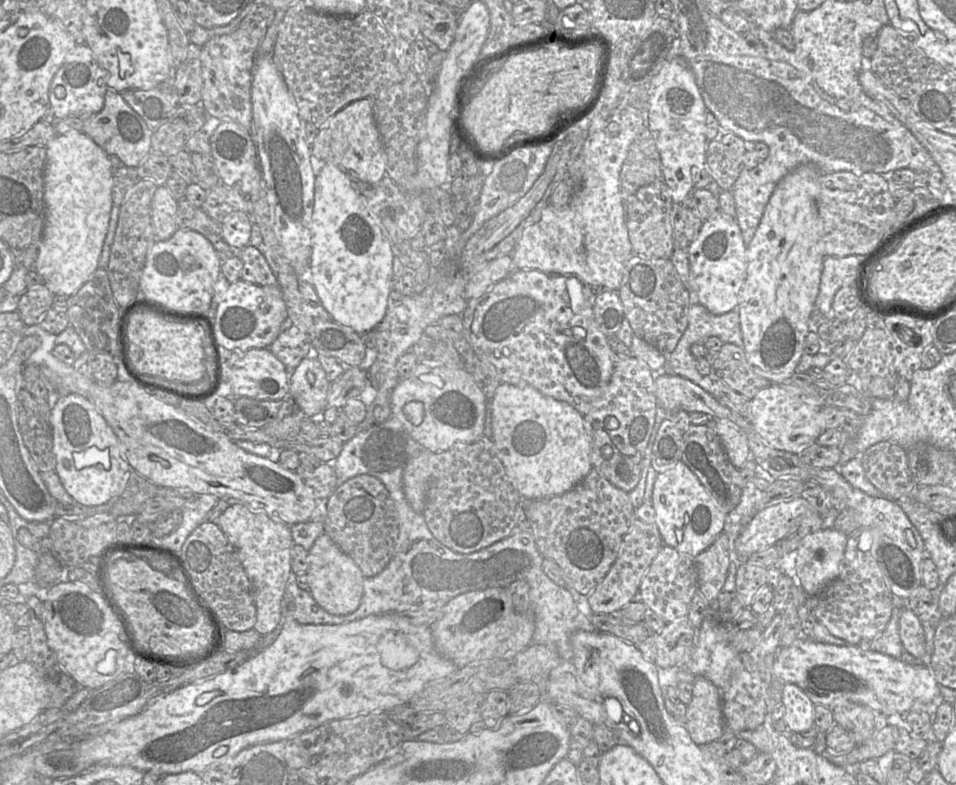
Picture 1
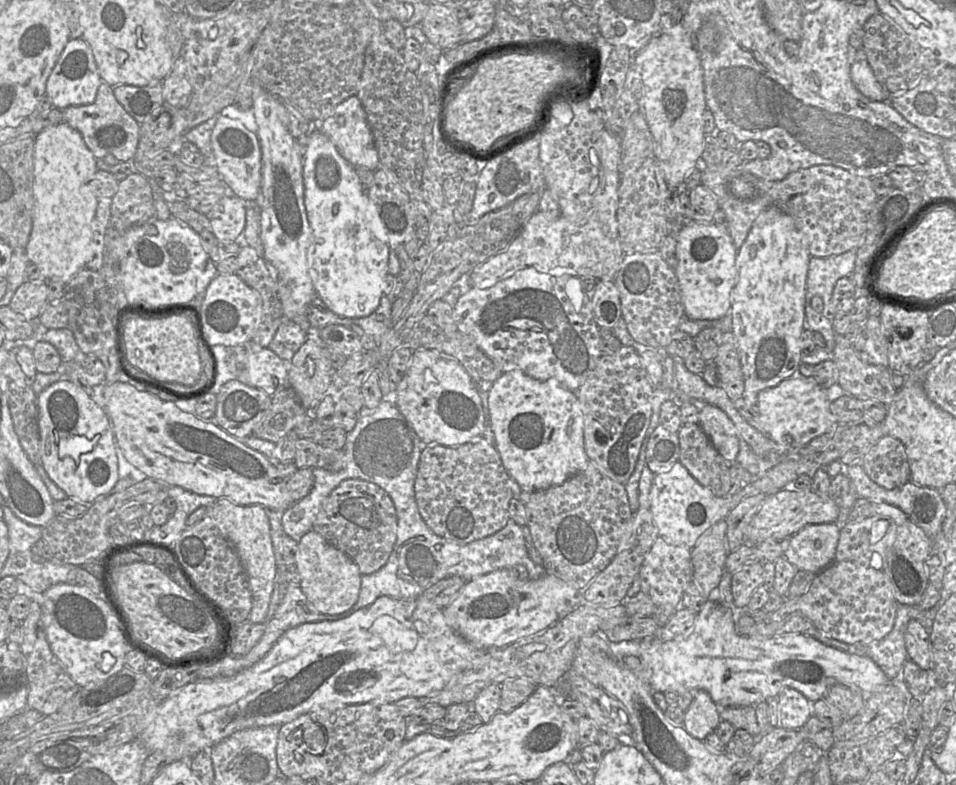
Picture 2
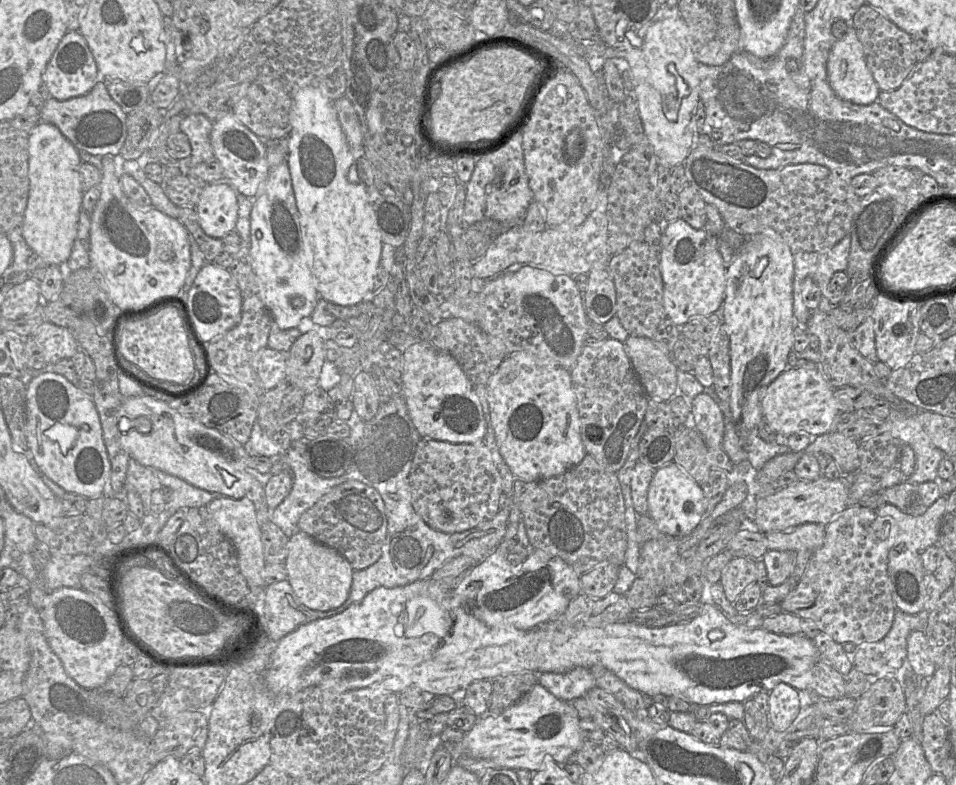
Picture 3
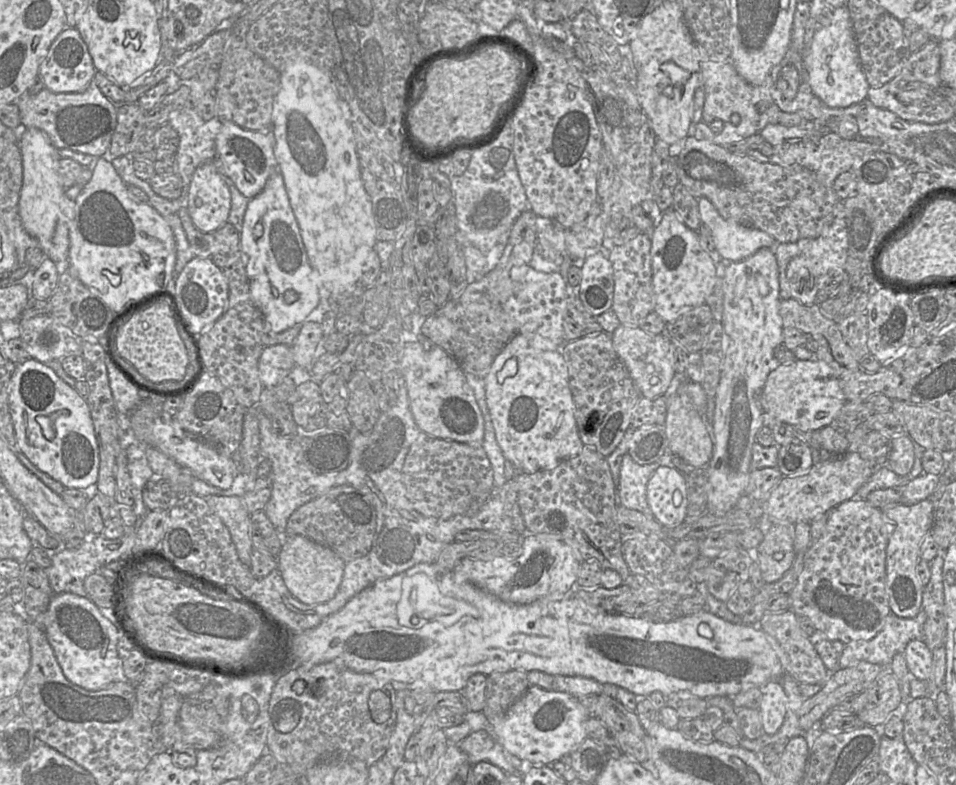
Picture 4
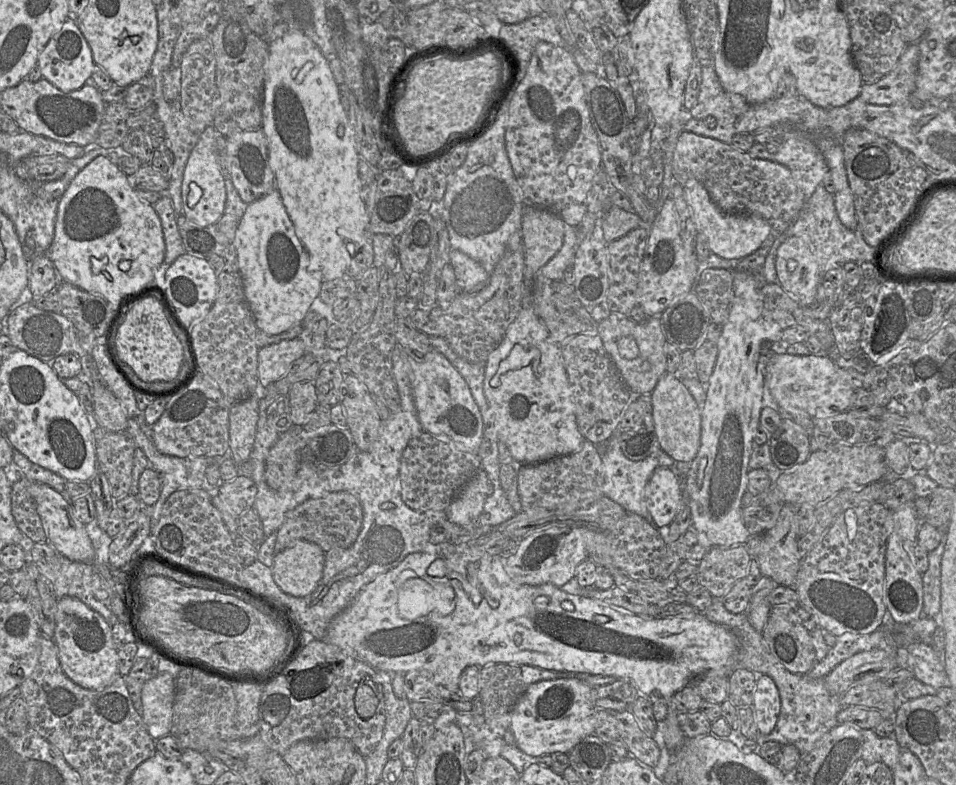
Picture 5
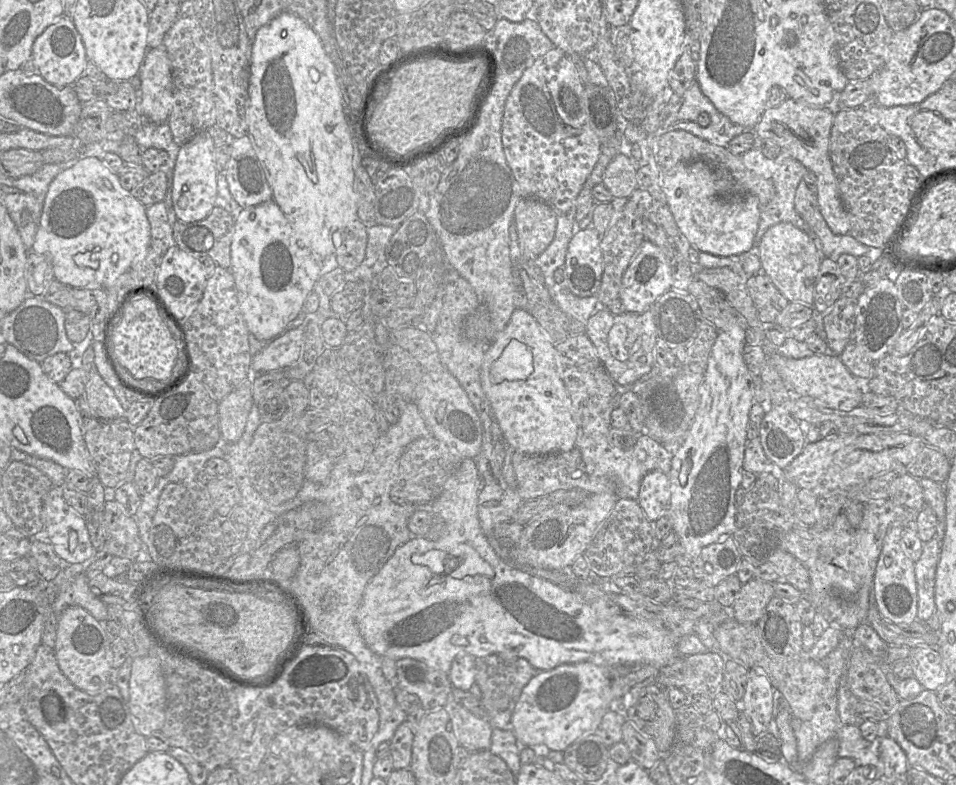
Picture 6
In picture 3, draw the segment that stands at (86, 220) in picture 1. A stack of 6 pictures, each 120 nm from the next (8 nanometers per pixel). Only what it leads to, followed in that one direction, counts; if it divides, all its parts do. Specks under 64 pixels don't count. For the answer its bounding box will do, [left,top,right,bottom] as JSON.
[22,121,83,265]

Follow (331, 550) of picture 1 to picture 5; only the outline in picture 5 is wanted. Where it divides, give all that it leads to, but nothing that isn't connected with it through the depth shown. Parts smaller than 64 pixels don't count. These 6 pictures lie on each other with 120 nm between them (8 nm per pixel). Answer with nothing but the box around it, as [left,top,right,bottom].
[271,540,325,597]

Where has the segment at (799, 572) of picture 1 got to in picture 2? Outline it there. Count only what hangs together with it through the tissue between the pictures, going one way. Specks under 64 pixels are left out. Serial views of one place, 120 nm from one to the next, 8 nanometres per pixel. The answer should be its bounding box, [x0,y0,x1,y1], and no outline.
[783,523,839,574]

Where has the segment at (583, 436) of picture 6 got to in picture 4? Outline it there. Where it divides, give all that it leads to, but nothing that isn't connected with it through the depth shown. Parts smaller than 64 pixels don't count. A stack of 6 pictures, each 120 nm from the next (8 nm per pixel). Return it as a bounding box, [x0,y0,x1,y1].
[618,449,675,518]

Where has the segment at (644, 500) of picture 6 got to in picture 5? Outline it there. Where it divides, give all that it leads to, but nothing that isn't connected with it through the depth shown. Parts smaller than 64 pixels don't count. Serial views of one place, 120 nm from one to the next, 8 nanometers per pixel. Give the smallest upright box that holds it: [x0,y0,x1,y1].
[646,469,683,528]

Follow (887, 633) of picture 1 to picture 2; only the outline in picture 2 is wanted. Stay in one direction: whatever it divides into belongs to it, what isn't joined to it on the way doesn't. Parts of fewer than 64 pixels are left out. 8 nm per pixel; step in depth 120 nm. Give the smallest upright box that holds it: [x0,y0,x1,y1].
[866,604,924,681]

